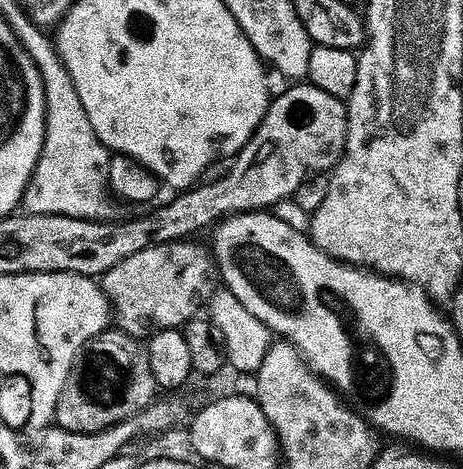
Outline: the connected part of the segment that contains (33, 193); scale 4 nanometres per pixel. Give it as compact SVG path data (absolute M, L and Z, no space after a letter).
M52 64L51 69L46 69L44 79L45 138L21 204L29 216L68 216L74 220L103 222L110 217L107 215L113 201L107 183L112 153L97 138L63 65Z

